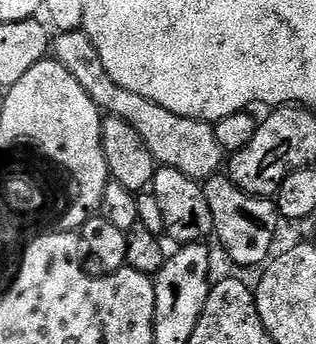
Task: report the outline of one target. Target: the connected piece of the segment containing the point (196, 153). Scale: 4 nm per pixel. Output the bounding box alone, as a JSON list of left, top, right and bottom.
[54,29,226,183]

